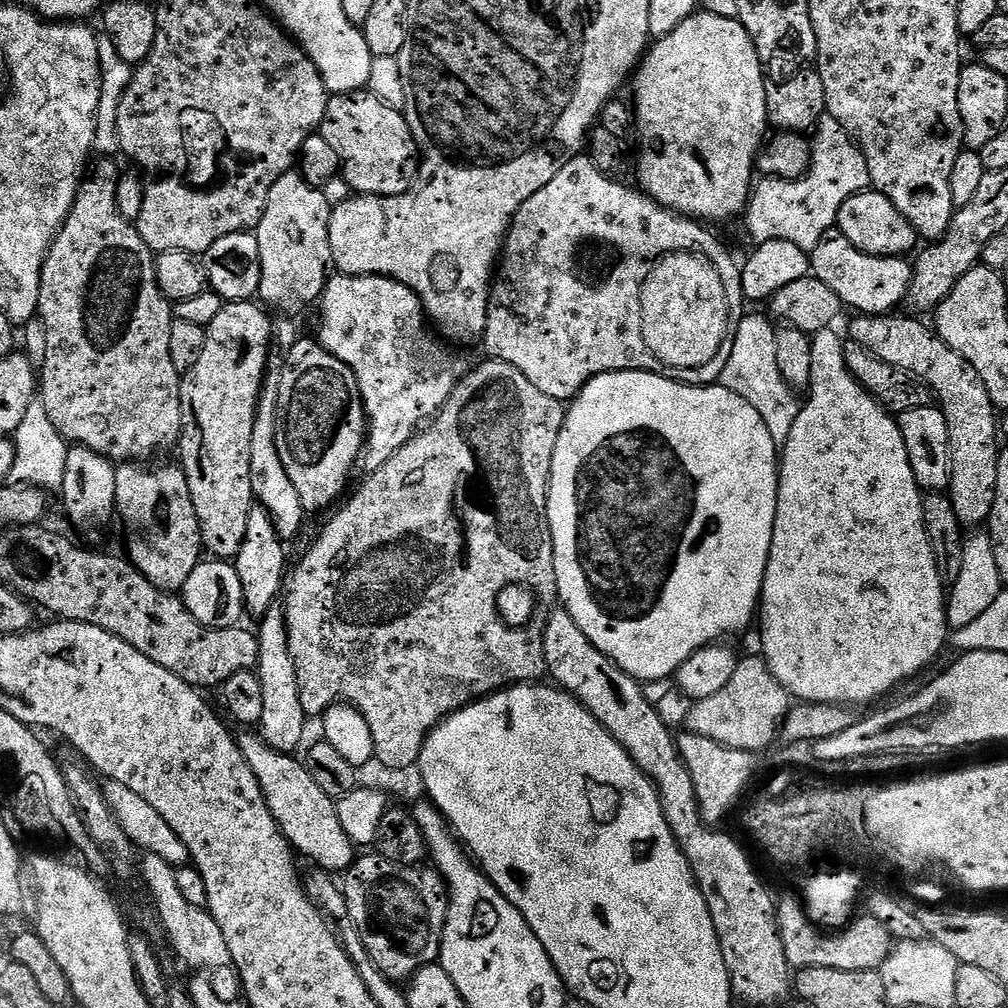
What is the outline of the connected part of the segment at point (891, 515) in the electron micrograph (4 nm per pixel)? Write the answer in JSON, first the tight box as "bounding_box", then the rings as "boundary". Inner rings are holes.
{"bounding_box":[758,330,950,706],"boundary":[[[825,330],[815,333],[812,336],[812,349],[814,350],[814,366],[812,367],[812,386],[806,396],[806,403],[801,407],[798,418],[794,422],[794,430],[790,430],[790,438],[782,446],[782,455],[780,461],[780,485],[778,486],[778,510],[774,518],[774,534],[772,535],[772,545],[770,546],[770,554],[766,562],[766,574],[762,582],[762,590],[760,591],[760,602],[758,605],[758,624],[760,620],[760,648],[764,660],[768,664],[770,674],[774,674],[774,678],[778,678],[778,682],[788,691],[788,695],[797,701],[805,704],[843,704],[845,706],[857,706],[856,704],[872,704],[879,696],[884,696],[887,692],[892,692],[899,686],[903,680],[908,680],[911,676],[919,674],[923,668],[928,668],[936,660],[936,655],[943,650],[944,644],[949,643],[950,629],[948,627],[947,603],[946,603],[946,586],[942,582],[942,578],[938,574],[938,566],[934,562],[934,554],[932,547],[928,541],[928,535],[924,529],[924,496],[920,483],[914,478],[914,470],[910,466],[910,458],[906,454],[906,442],[902,438],[902,430],[900,429],[897,417],[889,412],[883,404],[879,404],[862,385],[856,381],[852,372],[846,364],[844,357],[845,341],[840,340],[840,336],[836,330]]]}

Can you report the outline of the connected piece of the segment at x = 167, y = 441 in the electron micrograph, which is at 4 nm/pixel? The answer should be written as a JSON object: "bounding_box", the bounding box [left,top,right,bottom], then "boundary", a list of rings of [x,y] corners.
{"bounding_box":[38,158,182,462],"boundary":[[[100,158],[100,161],[94,164],[83,177],[78,194],[74,198],[74,206],[66,222],[60,227],[59,234],[54,238],[42,266],[38,319],[46,326],[46,358],[38,368],[38,398],[42,406],[46,406],[46,418],[54,422],[58,434],[62,434],[64,440],[94,450],[113,462],[148,462],[155,457],[152,456],[155,452],[164,452],[167,448],[175,449],[180,439],[182,373],[174,370],[174,362],[170,362],[170,326],[174,319],[174,308],[162,294],[156,281],[156,256],[148,249],[146,242],[142,242],[135,223],[126,219],[118,210],[116,195],[122,175],[121,169],[116,169],[112,158]]]}

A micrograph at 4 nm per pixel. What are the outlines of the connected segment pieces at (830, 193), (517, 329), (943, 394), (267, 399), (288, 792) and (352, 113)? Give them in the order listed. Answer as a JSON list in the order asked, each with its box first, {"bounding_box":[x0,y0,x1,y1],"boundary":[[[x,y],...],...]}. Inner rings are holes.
[{"bounding_box":[746,116,869,254],"boundary":[[[833,116],[820,117],[811,141],[812,165],[801,180],[764,178],[753,187],[746,221],[756,244],[771,240],[794,242],[798,250],[811,254],[825,234],[836,228],[836,215],[842,210],[842,202],[869,187],[868,163],[863,150]]]},{"bounding_box":[482,155,742,402],"boundary":[[[587,155],[573,156],[570,162],[566,162],[566,166],[562,166],[562,170],[558,170],[558,174],[554,174],[554,178],[550,178],[550,182],[546,182],[546,186],[542,186],[542,190],[538,190],[538,194],[534,194],[534,198],[530,198],[520,207],[518,214],[512,220],[511,228],[508,229],[502,255],[498,260],[498,271],[494,276],[495,283],[492,285],[492,291],[488,294],[488,317],[486,318],[486,330],[482,337],[482,344],[488,347],[487,355],[489,357],[504,360],[510,366],[522,370],[522,374],[526,374],[526,378],[530,378],[531,384],[538,386],[538,390],[542,390],[542,394],[550,394],[550,398],[571,402],[594,377],[610,374],[611,372],[649,372],[650,374],[665,376],[668,380],[676,380],[680,384],[712,386],[719,381],[722,370],[726,370],[726,362],[730,362],[730,350],[734,350],[734,342],[732,341],[734,304],[731,299],[722,304],[724,308],[712,308],[712,310],[720,312],[720,320],[708,320],[708,324],[698,326],[696,334],[692,334],[690,338],[682,336],[682,344],[664,344],[664,350],[660,350],[660,352],[644,350],[642,340],[640,340],[638,308],[630,310],[630,302],[640,302],[642,300],[644,274],[648,272],[648,268],[658,258],[662,258],[664,254],[670,254],[670,250],[680,250],[682,246],[710,246],[710,258],[720,266],[722,286],[726,286],[730,290],[736,290],[736,287],[742,284],[742,272],[738,264],[736,268],[731,254],[723,248],[720,240],[704,229],[707,227],[701,226],[695,220],[689,220],[676,215],[674,212],[669,212],[668,209],[656,204],[635,187],[632,187],[633,189],[627,188],[626,185],[620,183],[624,182],[601,172],[596,163]]]},{"bounding_box":[848,314,1001,525],"boundary":[[[860,314],[848,328],[848,340],[858,342],[870,350],[882,362],[915,376],[932,390],[935,403],[946,418],[950,430],[950,450],[952,451],[952,483],[950,495],[954,514],[958,514],[961,525],[987,525],[998,478],[998,458],[1001,445],[996,444],[996,416],[998,409],[992,405],[990,394],[986,394],[986,382],[978,378],[978,370],[962,358],[931,327],[923,324],[923,319],[911,315],[885,314],[870,316]]]},{"bounding_box":[250,354,306,542],"boundary":[[[273,354],[268,357],[268,372],[258,398],[258,410],[254,414],[254,435],[250,438],[250,482],[255,503],[266,510],[274,530],[280,539],[291,542],[300,532],[306,513],[298,498],[298,490],[290,483],[290,474],[278,458],[278,386],[284,373],[284,356]]]},{"bounding_box":[238,731,358,874],"boundary":[[[255,731],[241,732],[244,733],[239,733],[238,743],[242,754],[250,770],[254,770],[264,791],[266,802],[270,806],[270,814],[274,814],[288,843],[301,857],[304,855],[306,859],[313,860],[316,863],[313,865],[317,869],[329,874],[347,872],[352,867],[353,860],[357,859],[358,848],[342,830],[342,822],[338,822],[336,801],[330,799],[326,790],[320,789],[318,782],[314,782],[314,778],[310,778],[303,763],[295,755],[278,752],[269,747],[264,737]]]},{"bounding_box":[318,90,420,196],"boundary":[[[367,90],[333,95],[326,106],[318,135],[338,154],[342,177],[351,191],[365,196],[401,196],[420,171],[420,149],[403,111],[392,108]]]}]

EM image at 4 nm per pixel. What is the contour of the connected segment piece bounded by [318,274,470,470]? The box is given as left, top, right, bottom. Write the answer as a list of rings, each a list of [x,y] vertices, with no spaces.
[[[333,275],[324,286],[319,308],[318,342],[350,366],[364,403],[366,443],[362,464],[368,470],[378,469],[435,417],[470,370],[470,364],[451,352],[433,331],[414,290],[388,276]]]

